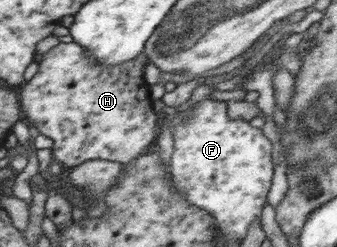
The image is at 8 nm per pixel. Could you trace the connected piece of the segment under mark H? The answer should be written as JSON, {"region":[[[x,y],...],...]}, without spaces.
{"region":[[[74,40],[70,43],[58,44],[55,48],[51,49],[44,55],[43,59],[39,63],[39,67],[34,76],[18,89],[20,95],[20,103],[22,106],[22,112],[25,114],[29,122],[39,129],[41,134],[48,136],[54,140],[53,150],[51,150],[52,158],[57,163],[67,166],[75,167],[89,160],[109,160],[119,162],[123,164],[129,164],[146,152],[148,144],[151,144],[158,134],[156,133],[156,124],[158,123],[158,114],[154,109],[153,100],[149,96],[150,85],[145,81],[145,66],[148,64],[148,56],[143,52],[137,59],[133,59],[128,63],[113,65],[112,67],[106,67],[101,63],[98,63],[94,56],[90,53],[89,49],[81,46]]]}

